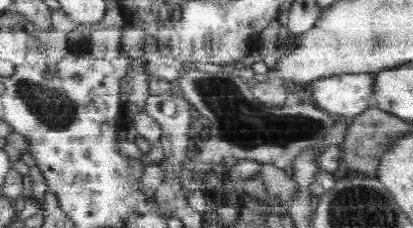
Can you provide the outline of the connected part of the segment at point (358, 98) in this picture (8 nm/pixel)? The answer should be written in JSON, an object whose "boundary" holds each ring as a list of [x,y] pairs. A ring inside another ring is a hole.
{"boundary":[[[379,72],[345,73],[315,80],[315,104],[340,116],[357,116],[372,106],[377,75]]]}

